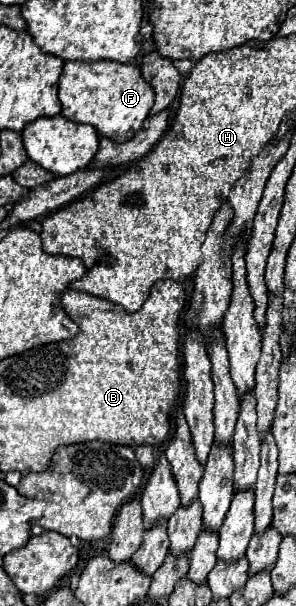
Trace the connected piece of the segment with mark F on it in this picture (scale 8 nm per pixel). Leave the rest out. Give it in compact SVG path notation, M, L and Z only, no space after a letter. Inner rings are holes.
M66 61L58 81L58 97L62 103L62 115L66 119L76 123L90 123L98 129L100 135L116 141L130 139L132 135L136 135L154 105L154 89L150 83L144 81L140 69L130 63L118 61Z

